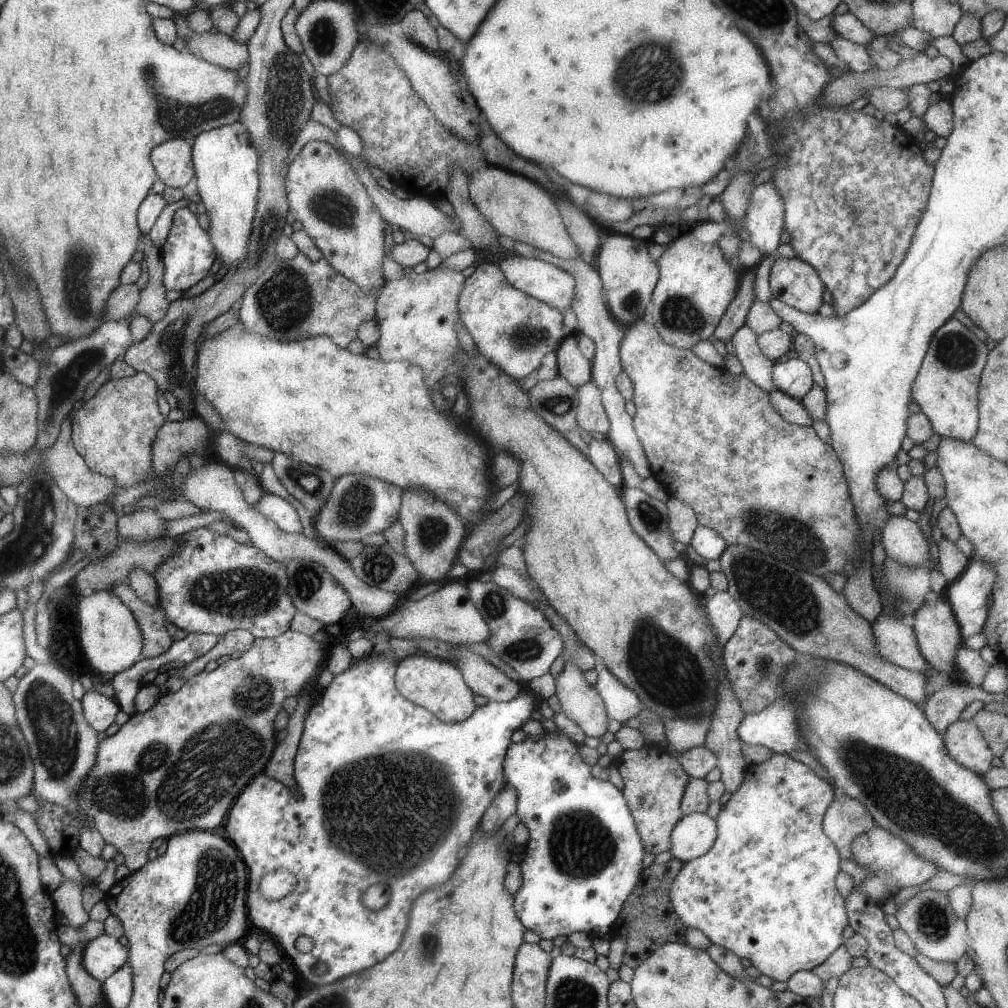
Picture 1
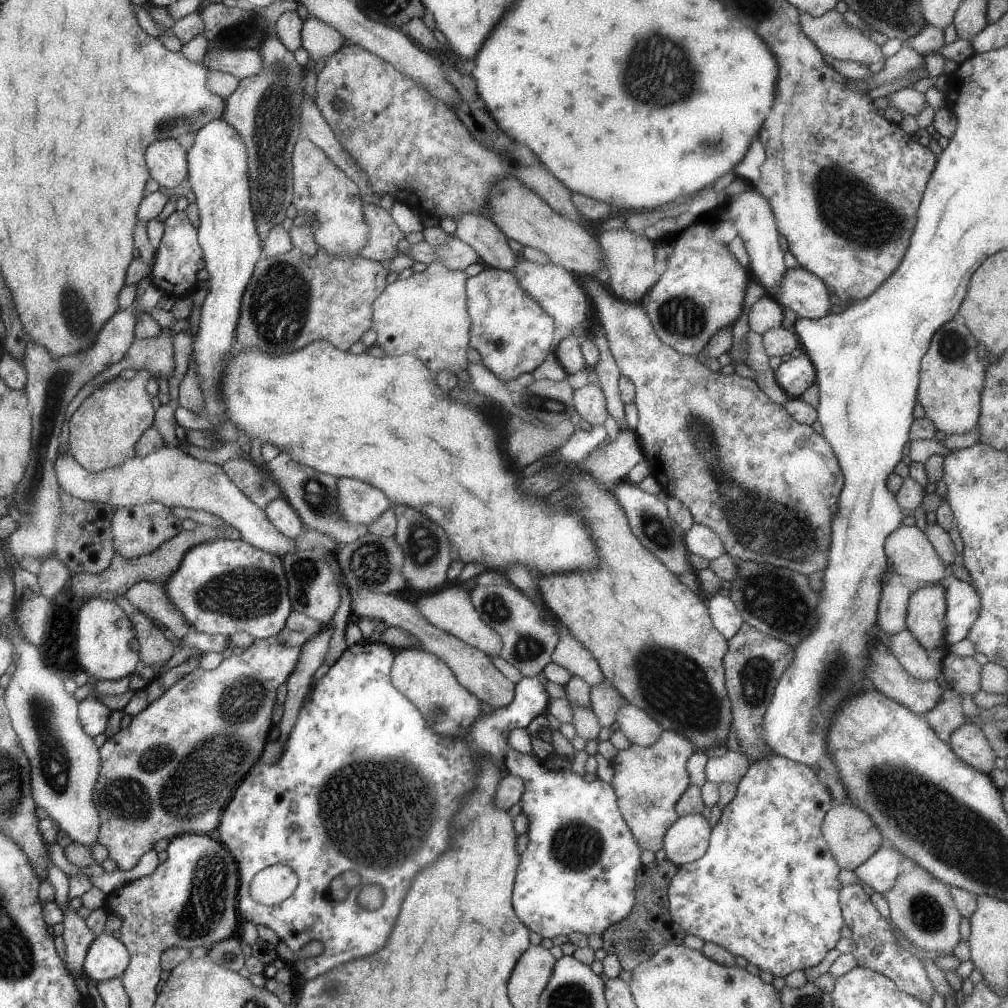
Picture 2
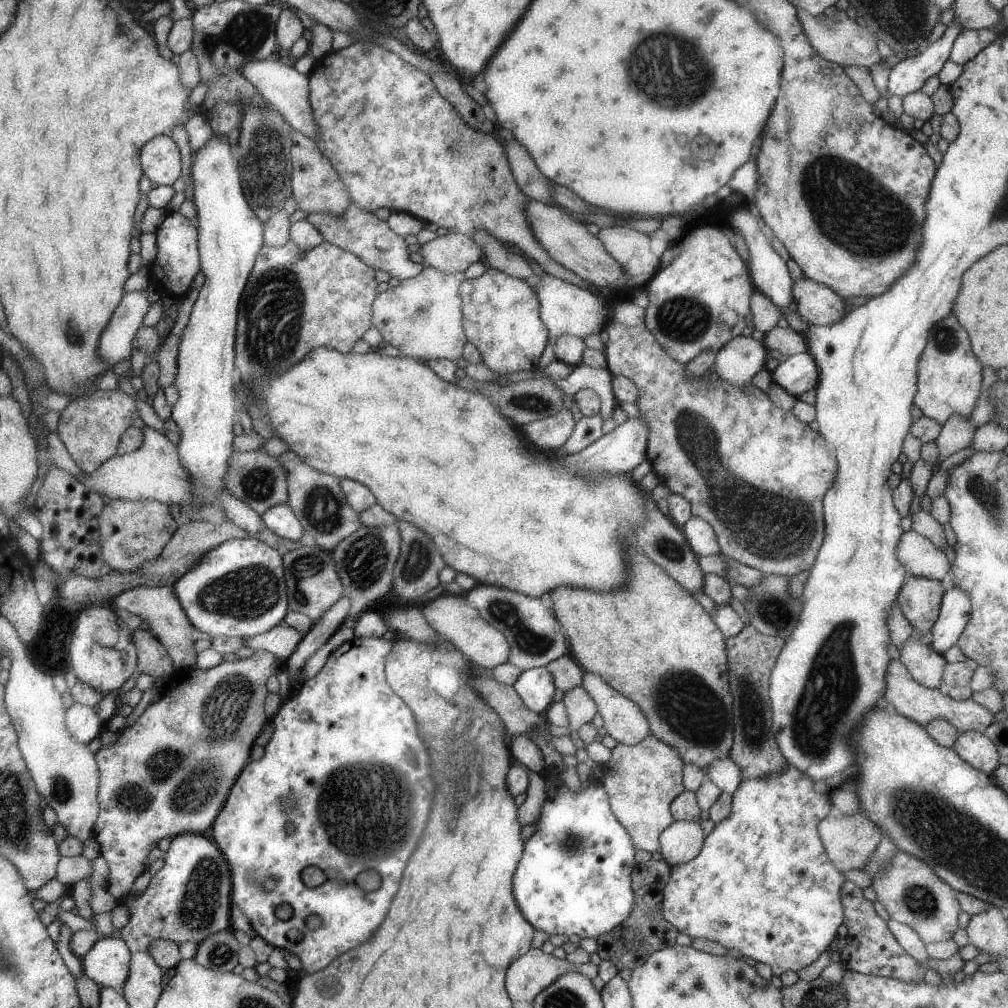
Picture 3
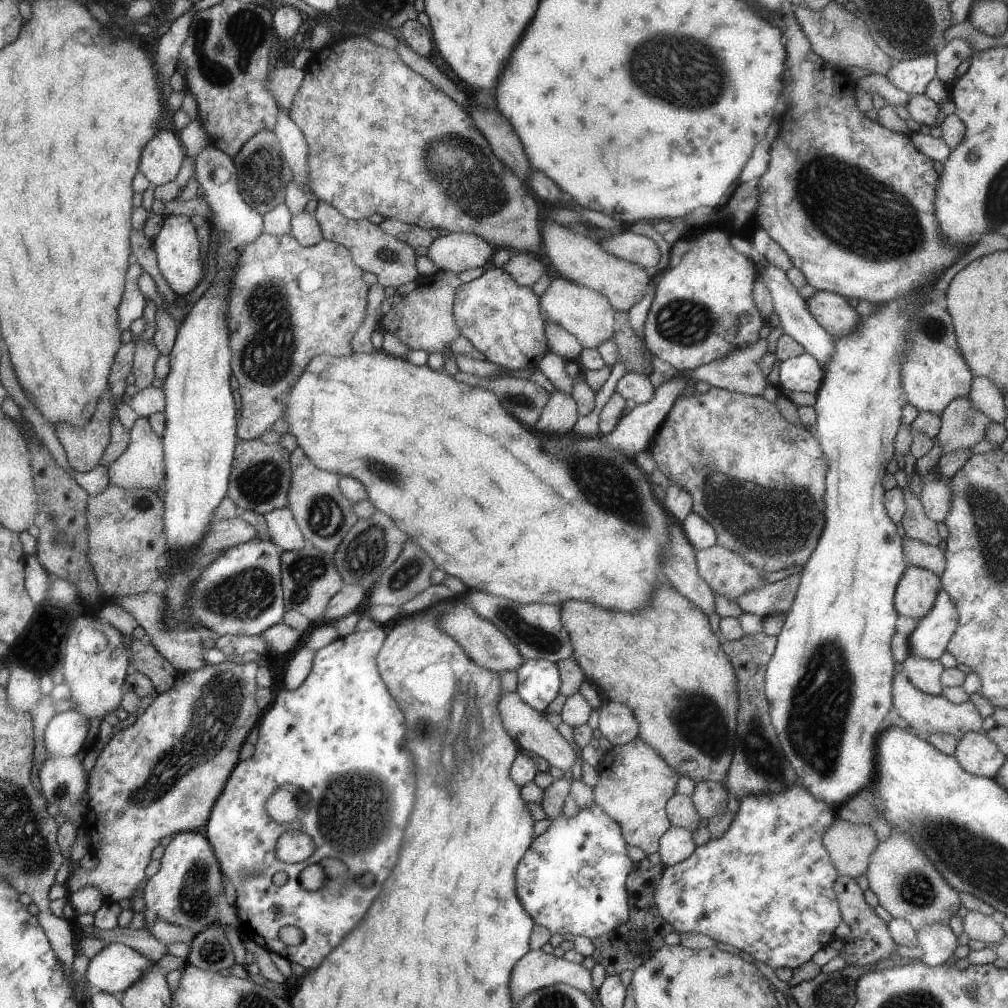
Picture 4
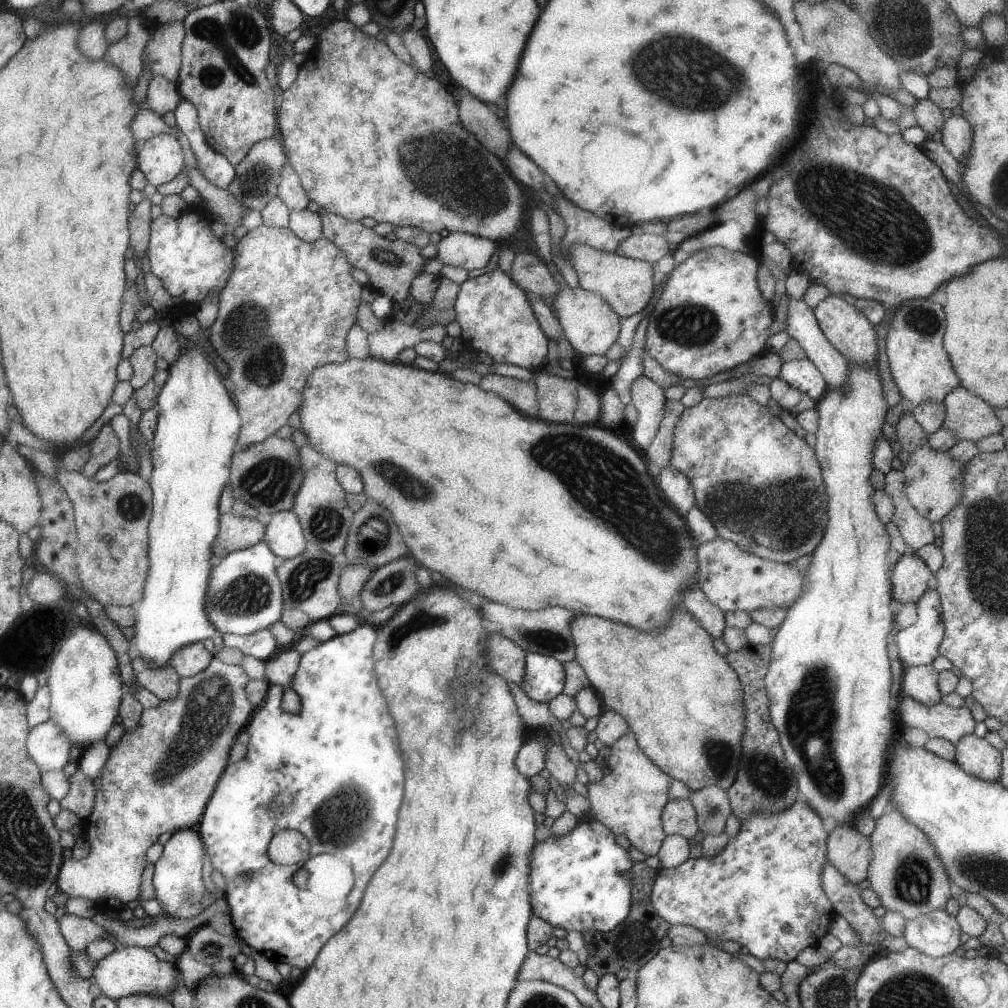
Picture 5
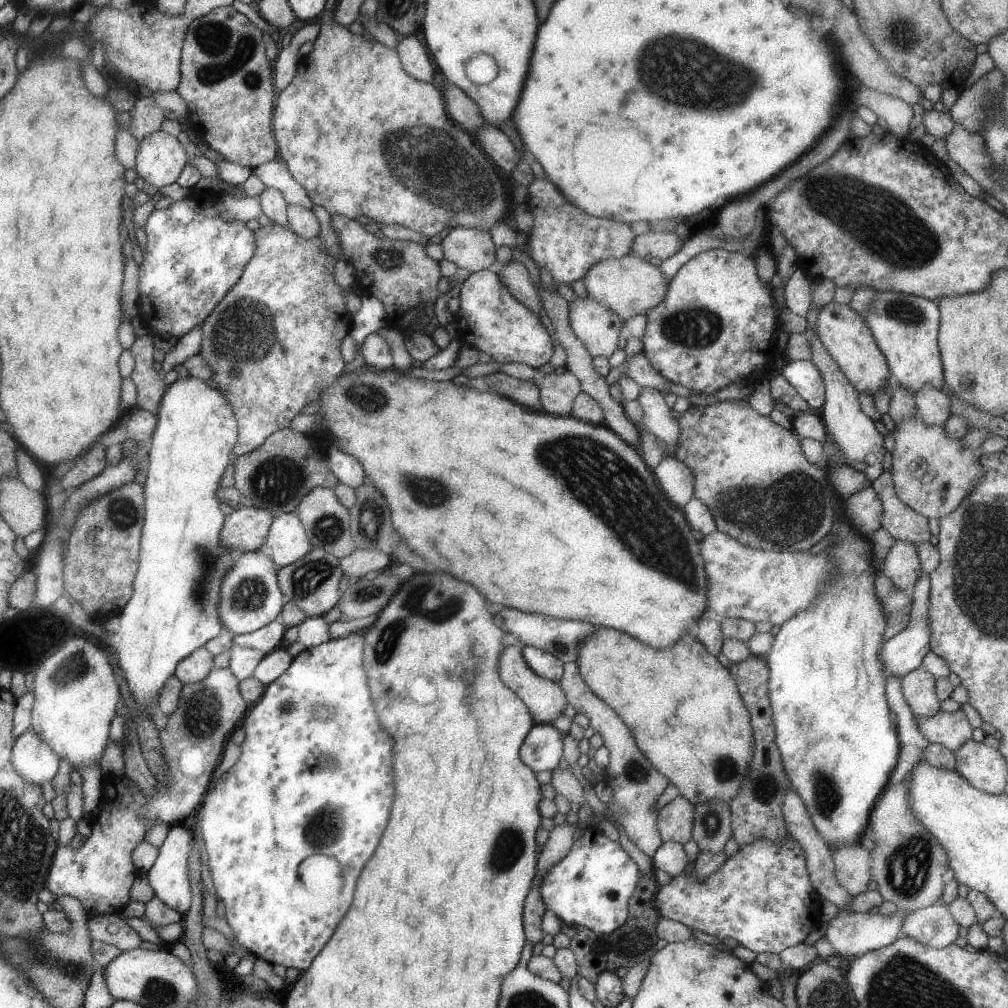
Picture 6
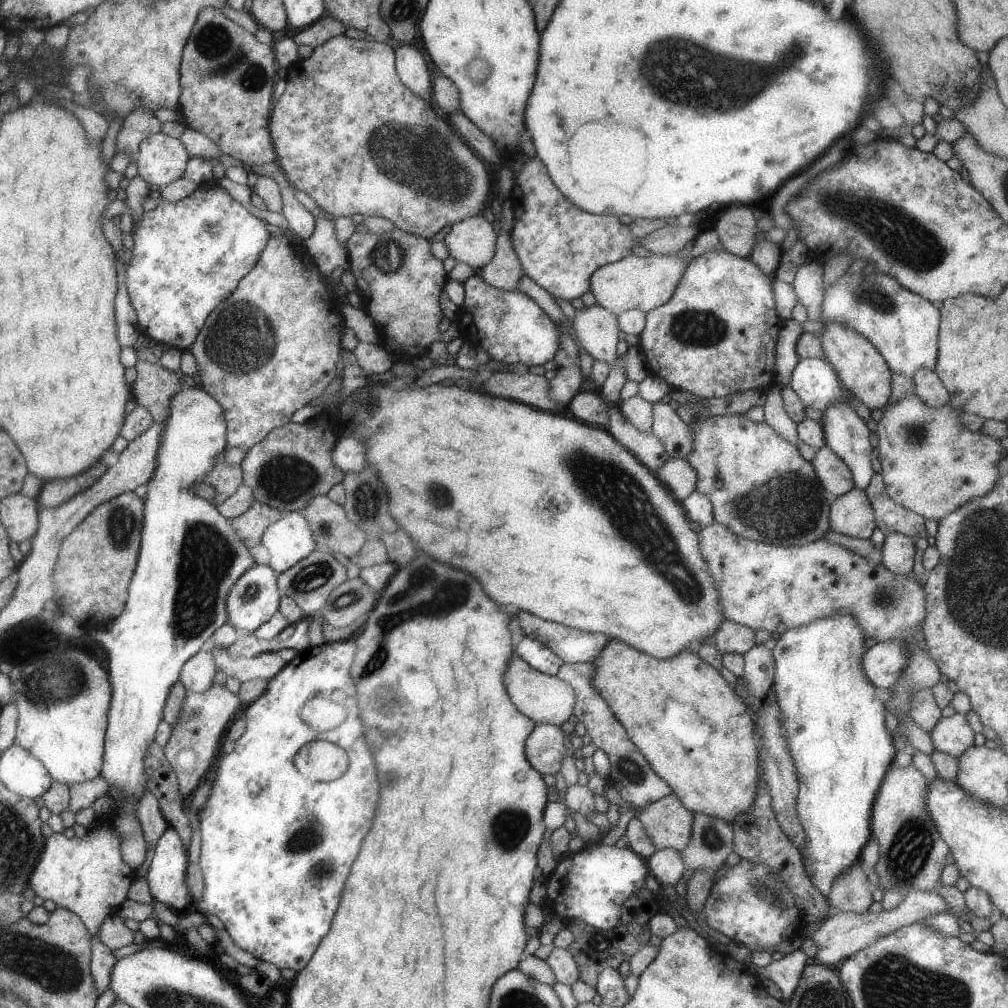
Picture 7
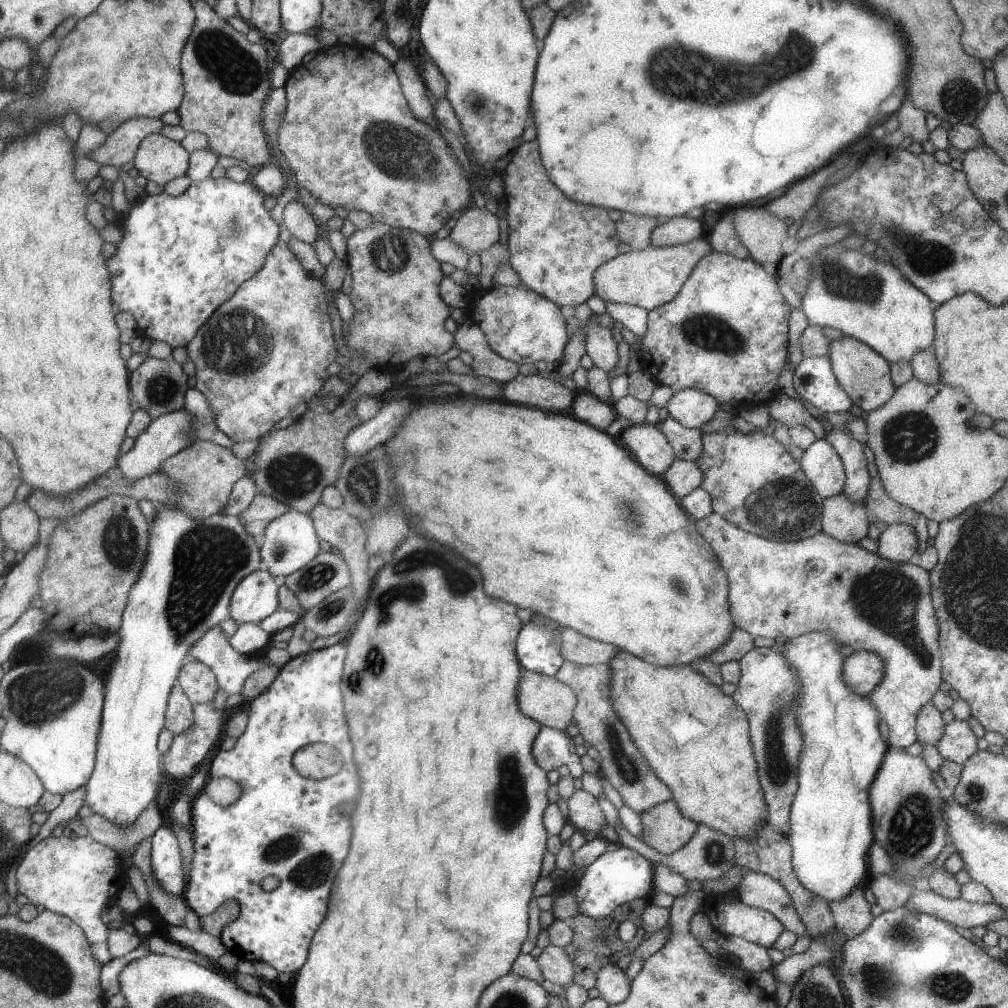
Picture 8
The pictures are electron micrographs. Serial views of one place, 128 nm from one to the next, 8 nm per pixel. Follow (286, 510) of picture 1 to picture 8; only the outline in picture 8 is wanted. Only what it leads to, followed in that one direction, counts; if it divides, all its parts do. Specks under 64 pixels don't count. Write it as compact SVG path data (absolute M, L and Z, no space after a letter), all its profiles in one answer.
M289 508L286 513L274 518L269 525L266 526L263 535L263 541L259 542L261 550L261 566L265 571L274 576L287 576L294 573L295 570L307 565L311 558L319 552L320 540L315 536L314 524L307 513L300 513L295 509Z

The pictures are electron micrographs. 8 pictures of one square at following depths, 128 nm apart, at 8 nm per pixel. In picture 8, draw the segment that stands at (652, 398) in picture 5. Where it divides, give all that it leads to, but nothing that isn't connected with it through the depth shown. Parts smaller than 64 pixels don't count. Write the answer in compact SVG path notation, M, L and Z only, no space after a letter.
M669 416L655 423L655 426L665 435L677 459L694 461L698 457L702 449L699 428L685 428Z

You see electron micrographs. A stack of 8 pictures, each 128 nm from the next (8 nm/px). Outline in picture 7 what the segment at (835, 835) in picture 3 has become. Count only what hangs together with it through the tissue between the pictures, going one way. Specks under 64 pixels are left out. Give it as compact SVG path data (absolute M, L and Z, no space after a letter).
M857 860L849 869L842 872L833 885L831 885L827 902L837 911L851 911L862 913L872 903L867 873Z

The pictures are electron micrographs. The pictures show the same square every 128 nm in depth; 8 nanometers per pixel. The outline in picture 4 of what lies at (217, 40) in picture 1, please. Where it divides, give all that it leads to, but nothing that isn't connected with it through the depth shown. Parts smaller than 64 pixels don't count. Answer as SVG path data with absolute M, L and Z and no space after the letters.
M292 66L272 69L272 77L268 82L268 90L273 94L279 109L287 114L288 108L300 86L304 72Z

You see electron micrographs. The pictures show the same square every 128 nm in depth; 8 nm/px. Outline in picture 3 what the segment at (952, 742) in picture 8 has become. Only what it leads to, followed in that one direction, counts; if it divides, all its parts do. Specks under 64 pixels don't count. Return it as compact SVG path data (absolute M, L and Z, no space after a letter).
M891 659L885 674L885 692L881 698L883 702L890 702L895 713L906 716L920 725L927 726L935 719L946 720L959 733L976 730L982 733L992 723L993 713L973 702L971 698L964 701L955 701L950 695L938 688L921 686L909 674L909 671L897 660Z

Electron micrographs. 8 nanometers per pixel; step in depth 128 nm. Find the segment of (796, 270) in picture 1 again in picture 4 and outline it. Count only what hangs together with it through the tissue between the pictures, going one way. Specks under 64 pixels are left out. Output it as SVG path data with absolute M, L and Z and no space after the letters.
M816 291L806 300L809 312L833 339L844 337L858 328L855 310L845 302L845 297L829 291Z

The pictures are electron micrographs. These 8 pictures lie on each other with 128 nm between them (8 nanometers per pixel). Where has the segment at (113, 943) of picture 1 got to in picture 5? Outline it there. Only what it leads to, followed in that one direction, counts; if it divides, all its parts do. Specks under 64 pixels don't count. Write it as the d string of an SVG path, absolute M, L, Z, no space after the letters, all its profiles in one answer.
M123 946L97 963L93 978L102 990L102 994L116 1001L134 994L153 994L168 998L177 988L179 972L174 964L158 960L148 948Z

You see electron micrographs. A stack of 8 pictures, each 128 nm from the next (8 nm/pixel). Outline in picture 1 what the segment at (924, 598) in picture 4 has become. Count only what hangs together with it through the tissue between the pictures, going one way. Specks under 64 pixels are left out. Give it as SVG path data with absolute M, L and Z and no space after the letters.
M943 594L933 605L924 602L909 618L911 626L914 627L914 633L917 635L918 647L922 651L923 658L937 672L949 676L949 680L953 681L955 676L954 658L955 653L961 647L962 635L959 630L957 620L950 605L945 602Z

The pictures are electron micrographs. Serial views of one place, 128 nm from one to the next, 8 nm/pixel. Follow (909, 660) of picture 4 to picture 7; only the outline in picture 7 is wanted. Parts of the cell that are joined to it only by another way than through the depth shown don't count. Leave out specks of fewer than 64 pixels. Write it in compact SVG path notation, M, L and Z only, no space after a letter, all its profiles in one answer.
M917 689L914 696L910 698L910 702L908 715L918 726L920 733L928 734L942 718L942 709L934 701L931 689Z

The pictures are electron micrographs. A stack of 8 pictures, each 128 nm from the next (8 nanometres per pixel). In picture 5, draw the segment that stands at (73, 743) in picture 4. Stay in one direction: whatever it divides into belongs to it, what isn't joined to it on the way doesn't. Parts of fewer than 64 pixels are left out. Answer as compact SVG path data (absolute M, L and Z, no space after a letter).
M53 719L39 723L28 736L29 754L43 772L62 769L71 758L71 746L73 744L74 739L70 739L68 734L58 725L58 722Z

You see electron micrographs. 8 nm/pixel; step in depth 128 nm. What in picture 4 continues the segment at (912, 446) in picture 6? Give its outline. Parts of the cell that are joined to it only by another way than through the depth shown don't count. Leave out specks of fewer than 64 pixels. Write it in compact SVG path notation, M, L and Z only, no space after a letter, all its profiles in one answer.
M933 468L921 477L921 484L923 488L918 499L922 503L923 510L926 511L927 518L936 523L944 522L952 501L949 480L941 479Z

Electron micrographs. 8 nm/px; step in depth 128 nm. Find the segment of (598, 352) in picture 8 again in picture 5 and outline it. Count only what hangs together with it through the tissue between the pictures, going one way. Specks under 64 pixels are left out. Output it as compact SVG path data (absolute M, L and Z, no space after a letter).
M566 285L564 288L560 287L549 304L567 342L578 354L603 355L619 332L617 314L611 306L607 306L606 299L596 292L585 292L581 287L571 288Z

